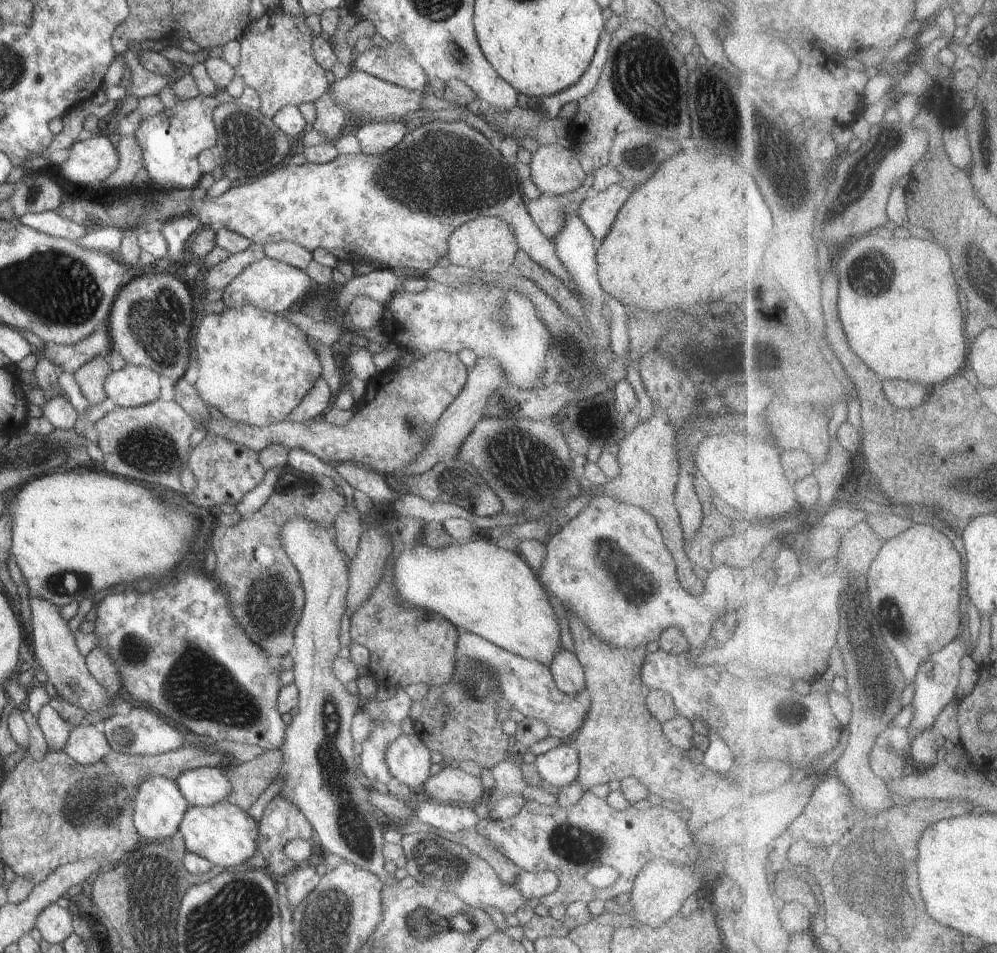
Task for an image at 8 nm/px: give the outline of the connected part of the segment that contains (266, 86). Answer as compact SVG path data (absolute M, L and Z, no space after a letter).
M281 6L276 9L266 10L265 14L254 19L245 28L240 40L240 60L235 67L236 74L242 77L246 87L253 88L259 96L259 111L268 118L273 116L286 105L299 106L304 102L314 102L329 90L330 84L326 79L326 71L320 67L314 59L312 51L312 30L306 22L305 13L290 15L282 10Z

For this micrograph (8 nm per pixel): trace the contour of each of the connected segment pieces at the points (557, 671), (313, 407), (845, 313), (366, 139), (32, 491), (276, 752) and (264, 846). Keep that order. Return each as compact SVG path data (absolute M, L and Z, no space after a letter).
M561 648L548 666L558 690L570 696L578 696L585 688L585 672L578 657Z
M320 376L304 395L300 404L288 415L287 420L299 422L318 418L326 410L329 398L332 398L332 390L330 390L328 382Z
M872 232L852 240L838 257L838 266L840 266L840 280L842 300L840 300L840 314L842 314L843 323L846 324L846 332L852 345L852 348L881 376L885 379L902 379L928 385L934 389L937 385L946 383L952 378L958 376L958 372L968 364L970 365L969 355L971 349L971 340L966 338L966 323L964 322L964 310L962 310L962 298L960 298L960 284L956 280L956 272L952 266L952 257L950 251L935 238L884 238L878 235L878 232Z
M372 121L360 123L356 132L365 155L379 155L393 149L407 134L409 129L404 121Z
M86 470L85 472L58 472L55 474L44 474L35 477L34 480L21 485L21 489L13 496L8 512L11 514L11 531L12 531L12 544L10 553L14 556L16 564L20 568L23 580L28 586L29 594L38 597L61 608L70 602L81 602L84 598L90 597L92 594L109 588L110 586L118 586L122 582L134 582L146 576L152 578L162 578L164 574L168 574L178 562L181 563L182 558L190 552L190 542L194 538L194 519L196 516L184 512L182 508L174 504L165 503L160 495L156 494L153 490L146 488L140 482L133 482L122 480L118 476L111 476L110 473L94 472L94 470Z
M269 749L253 760L232 766L225 774L231 784L231 791L225 796L229 804L247 811L275 780L282 755L284 754L280 749Z
M280 796L274 797L268 803L268 806L265 806L263 817L258 824L257 852L260 852L264 857L266 863L265 870L270 876L274 876L274 878L288 876L288 874L298 868L299 864L286 856L284 846L292 839L310 840L313 831L311 824L293 802L283 799Z

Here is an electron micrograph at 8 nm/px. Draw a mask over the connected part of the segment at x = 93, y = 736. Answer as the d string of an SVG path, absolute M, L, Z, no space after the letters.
M90 724L71 729L64 752L80 764L94 764L111 751L110 743L99 727Z

